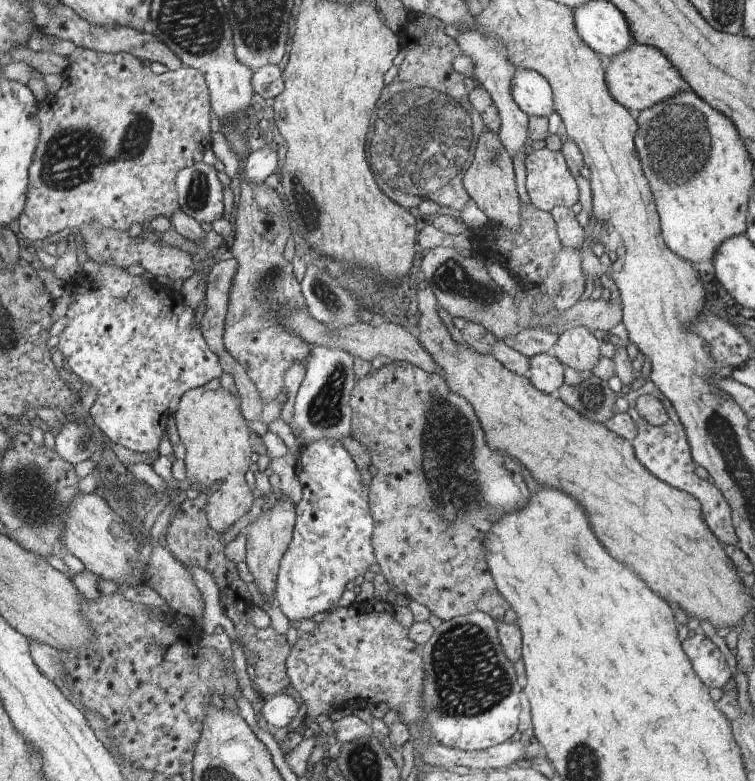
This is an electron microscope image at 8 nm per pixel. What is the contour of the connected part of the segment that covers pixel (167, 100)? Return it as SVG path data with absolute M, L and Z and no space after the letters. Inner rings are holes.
M77 47L68 56L70 70L65 76L68 86L66 90L58 90L55 95L50 96L51 103L46 99L40 105L40 124L43 125L40 135L40 144L36 148L35 158L32 159L30 168L30 186L27 192L27 208L20 214L20 232L36 242L36 240L49 240L53 235L63 231L64 228L76 228L79 230L84 224L100 222L102 228L112 228L118 232L126 232L132 224L150 222L156 216L167 216L170 219L179 208L179 193L175 187L175 180L183 168L191 167L196 162L202 161L202 156L210 148L210 98L208 98L208 84L206 77L199 68L184 66L178 70L167 71L163 74L154 73L150 67L144 66L142 60L128 52L118 54L102 53L92 49Z

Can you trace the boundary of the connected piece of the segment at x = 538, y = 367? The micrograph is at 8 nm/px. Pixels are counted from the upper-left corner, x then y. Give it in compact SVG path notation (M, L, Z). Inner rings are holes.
M540 353L529 356L528 379L537 389L548 394L556 394L563 385L565 366L552 355Z

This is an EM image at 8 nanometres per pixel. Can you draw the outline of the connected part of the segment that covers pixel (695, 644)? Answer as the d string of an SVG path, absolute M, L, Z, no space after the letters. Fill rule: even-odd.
M696 634L684 640L684 652L691 658L691 664L700 680L708 688L721 688L730 680L730 668L720 650L706 638L705 634Z

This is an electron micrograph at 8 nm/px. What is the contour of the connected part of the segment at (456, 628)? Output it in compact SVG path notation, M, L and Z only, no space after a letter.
M474 611L443 621L435 629L432 638L424 648L424 712L426 726L423 732L434 735L436 740L451 748L464 751L481 751L506 743L518 730L518 716L525 702L520 702L520 692L516 684L516 672L496 636L496 622L490 614Z

